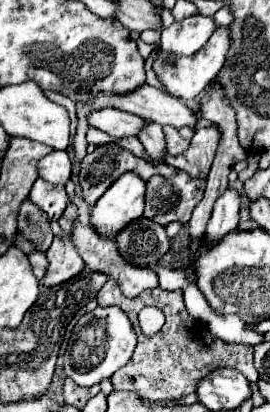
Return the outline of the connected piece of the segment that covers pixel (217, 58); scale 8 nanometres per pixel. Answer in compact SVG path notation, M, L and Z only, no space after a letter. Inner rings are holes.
M219 26L215 30L215 34L211 36L211 40L207 40L207 44L199 52L195 52L193 56L175 58L175 60L167 62L167 66L161 60L161 54L157 54L155 64L153 64L153 70L155 70L157 78L163 82L163 86L167 88L167 92L171 92L175 98L181 98L181 100L195 98L199 92L203 92L215 80L215 76L219 74L219 70L227 62L227 52L229 52L229 46L231 46L229 32L231 32L229 26Z

